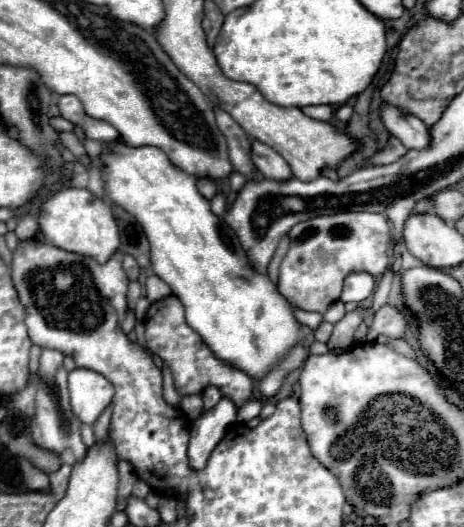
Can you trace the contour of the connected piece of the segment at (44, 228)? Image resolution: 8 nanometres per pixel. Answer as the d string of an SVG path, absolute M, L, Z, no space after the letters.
M64 188L56 194L52 194L46 202L38 208L38 224L40 232L46 236L46 240L62 250L84 254L88 258L94 258L96 262L104 264L112 254L120 248L120 234L118 224L112 216L110 202L94 196L90 190L84 188Z

